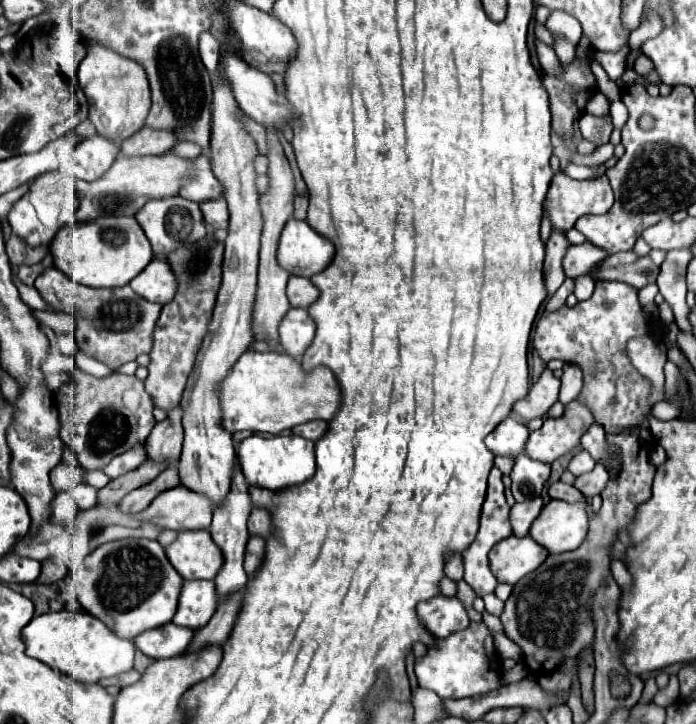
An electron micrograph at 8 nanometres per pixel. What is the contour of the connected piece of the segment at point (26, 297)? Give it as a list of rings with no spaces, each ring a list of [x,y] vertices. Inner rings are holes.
[[[14,279],[14,283],[18,285],[20,297],[22,297],[22,301],[24,301],[28,307],[32,307],[32,309],[40,309],[40,311],[50,311],[48,303],[40,297],[40,293],[38,293],[36,289],[30,289],[30,287],[22,285],[22,283],[20,283],[20,281],[16,281],[16,279]]]

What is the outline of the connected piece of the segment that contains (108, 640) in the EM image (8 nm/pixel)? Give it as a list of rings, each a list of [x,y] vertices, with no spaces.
[[[68,609],[34,617],[22,629],[22,643],[26,645],[26,653],[30,657],[44,661],[46,665],[84,683],[98,683],[102,677],[114,677],[130,671],[136,653],[130,639],[118,637],[100,619],[90,613],[72,613]]]

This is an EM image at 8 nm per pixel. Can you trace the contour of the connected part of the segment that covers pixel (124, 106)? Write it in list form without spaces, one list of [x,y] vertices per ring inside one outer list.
[[[100,41],[86,43],[86,57],[80,63],[80,87],[88,99],[90,115],[96,131],[112,141],[124,141],[128,135],[144,127],[144,117],[150,109],[150,87],[144,67],[106,47]]]

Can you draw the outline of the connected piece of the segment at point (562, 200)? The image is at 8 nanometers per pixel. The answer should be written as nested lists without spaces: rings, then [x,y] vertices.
[[[564,173],[554,175],[546,201],[544,201],[544,209],[548,213],[548,219],[552,223],[554,231],[568,231],[574,227],[576,219],[582,215],[600,215],[606,213],[614,203],[614,193],[610,187],[610,181],[606,175],[596,177],[596,179],[586,179],[586,181],[574,181],[570,177],[566,177]]]

